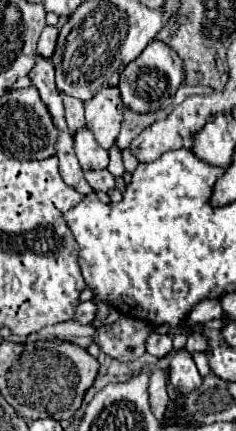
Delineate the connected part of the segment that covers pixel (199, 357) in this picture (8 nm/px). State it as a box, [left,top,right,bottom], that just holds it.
[190,352,210,378]

